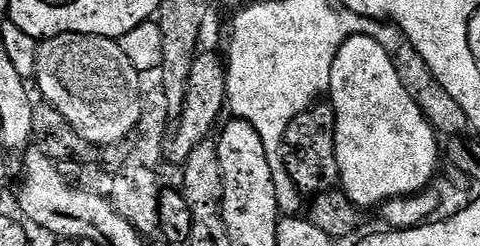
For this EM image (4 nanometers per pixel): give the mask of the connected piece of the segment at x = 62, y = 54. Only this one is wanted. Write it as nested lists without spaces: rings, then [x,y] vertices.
[[[62,33],[48,37],[34,54],[35,81],[46,104],[52,105],[89,143],[100,147],[115,145],[134,134],[141,119],[141,96],[138,90],[139,72],[129,63],[129,55],[121,51],[119,41],[110,37]]]

